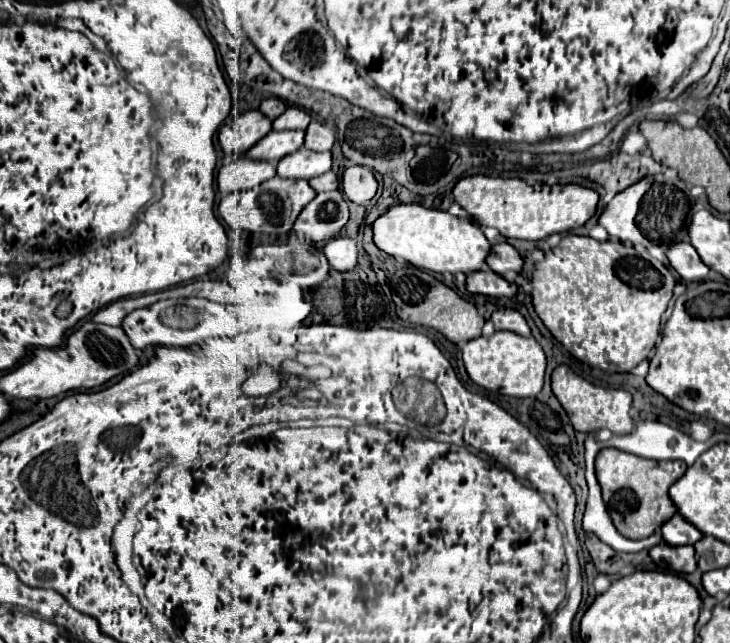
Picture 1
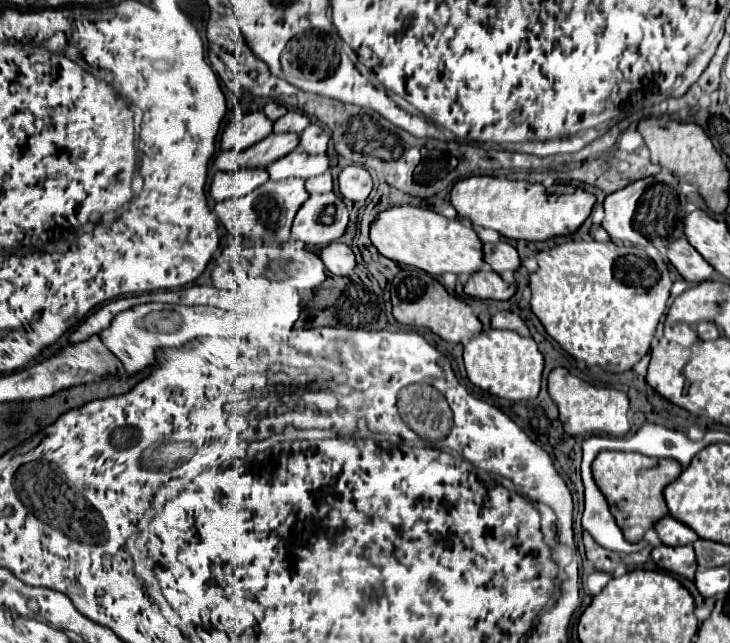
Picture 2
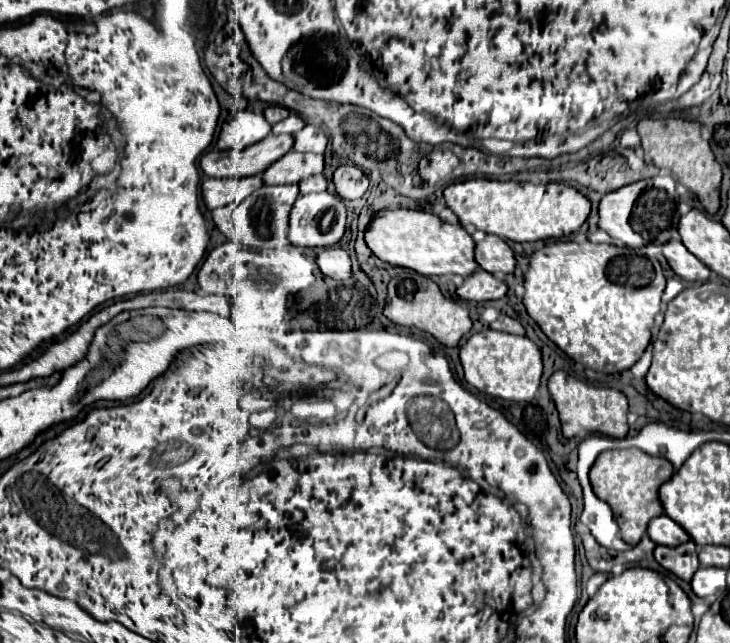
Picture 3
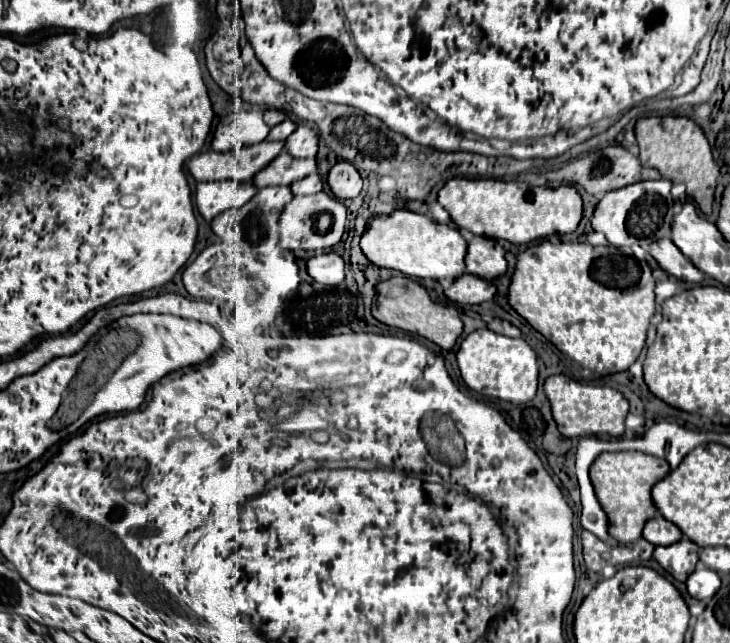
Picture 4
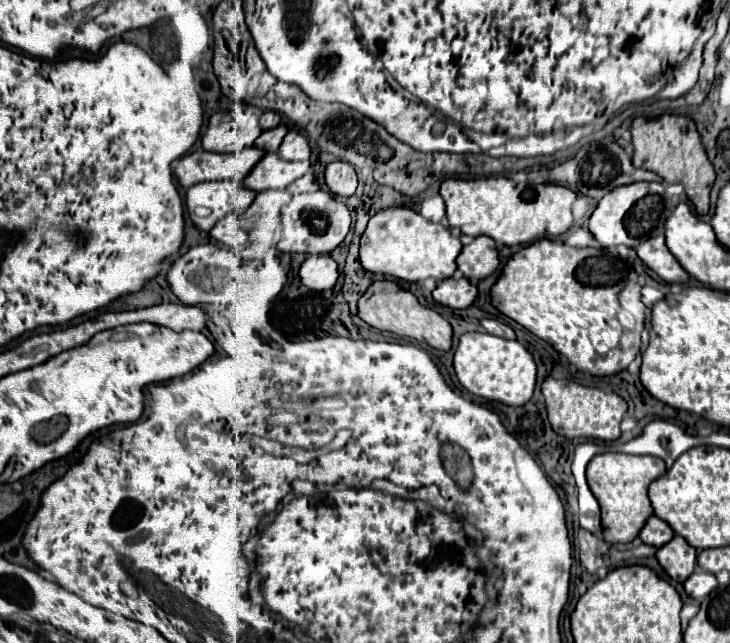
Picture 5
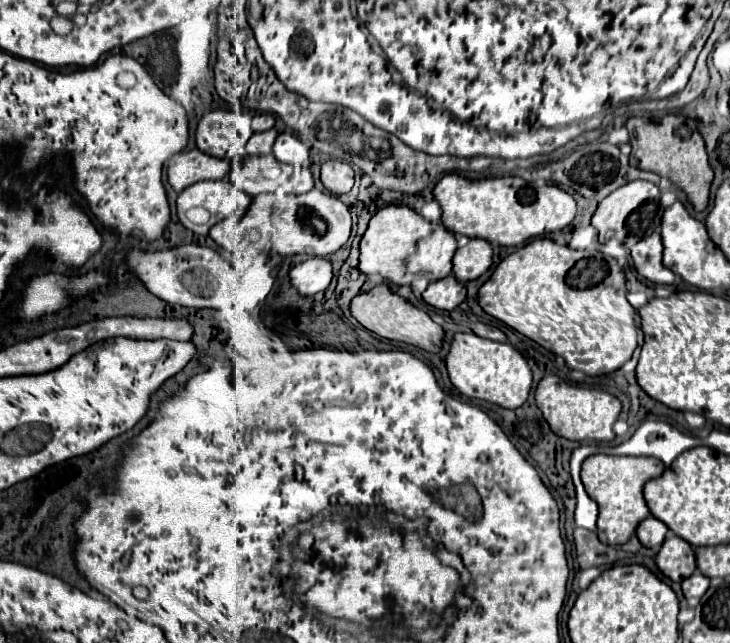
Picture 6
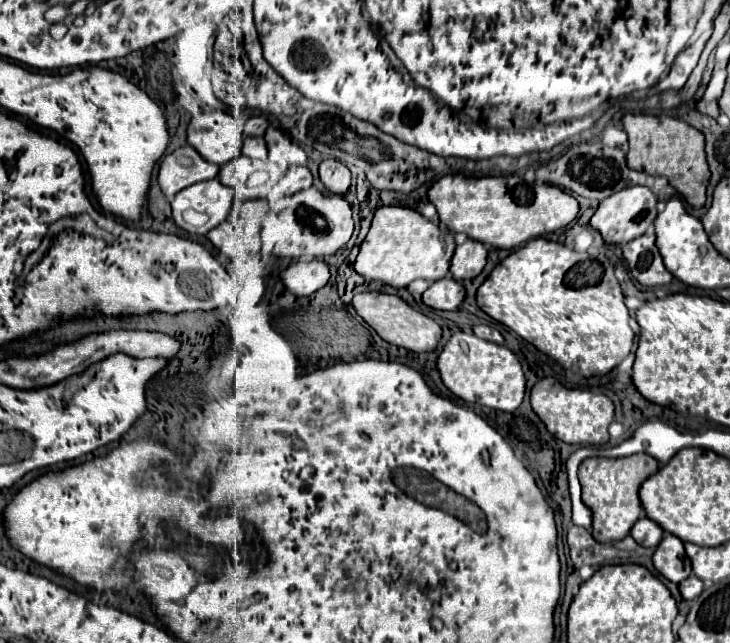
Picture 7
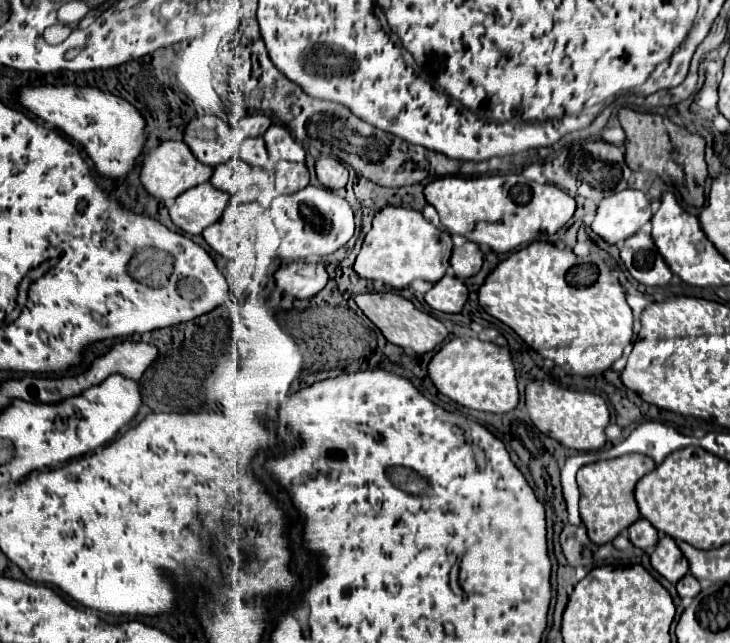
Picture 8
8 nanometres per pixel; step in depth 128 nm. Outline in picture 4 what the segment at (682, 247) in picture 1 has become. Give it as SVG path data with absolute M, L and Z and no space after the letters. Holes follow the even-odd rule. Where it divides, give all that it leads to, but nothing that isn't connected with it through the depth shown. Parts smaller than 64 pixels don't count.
M670 238L654 242L650 246L650 254L658 260L664 272L668 272L670 276L676 276L682 282L698 284L704 280L704 274L696 270L696 266L680 252L680 248L676 248L676 244L672 244Z

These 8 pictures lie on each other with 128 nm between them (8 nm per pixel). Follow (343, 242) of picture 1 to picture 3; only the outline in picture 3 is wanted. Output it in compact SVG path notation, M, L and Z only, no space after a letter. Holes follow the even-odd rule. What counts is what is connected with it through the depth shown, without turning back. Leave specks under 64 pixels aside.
M326 248L316 258L322 274L336 278L336 280L348 280L352 276L352 262L346 250L342 248Z

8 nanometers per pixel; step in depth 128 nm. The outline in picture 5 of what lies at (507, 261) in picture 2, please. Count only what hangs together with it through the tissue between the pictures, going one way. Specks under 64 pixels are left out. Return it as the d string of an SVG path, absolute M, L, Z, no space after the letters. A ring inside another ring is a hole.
M488 236L474 238L468 246L462 248L456 264L458 264L458 270L472 282L480 282L488 278L490 274L496 272L500 264L496 242Z

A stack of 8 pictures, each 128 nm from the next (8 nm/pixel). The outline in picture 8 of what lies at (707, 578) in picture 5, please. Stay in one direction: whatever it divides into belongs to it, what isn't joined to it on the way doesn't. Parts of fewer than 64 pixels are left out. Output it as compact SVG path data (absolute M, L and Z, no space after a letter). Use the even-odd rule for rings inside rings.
M686 574L678 584L676 584L676 590L680 594L680 598L694 598L698 592L700 592L700 582L692 576L692 574Z

